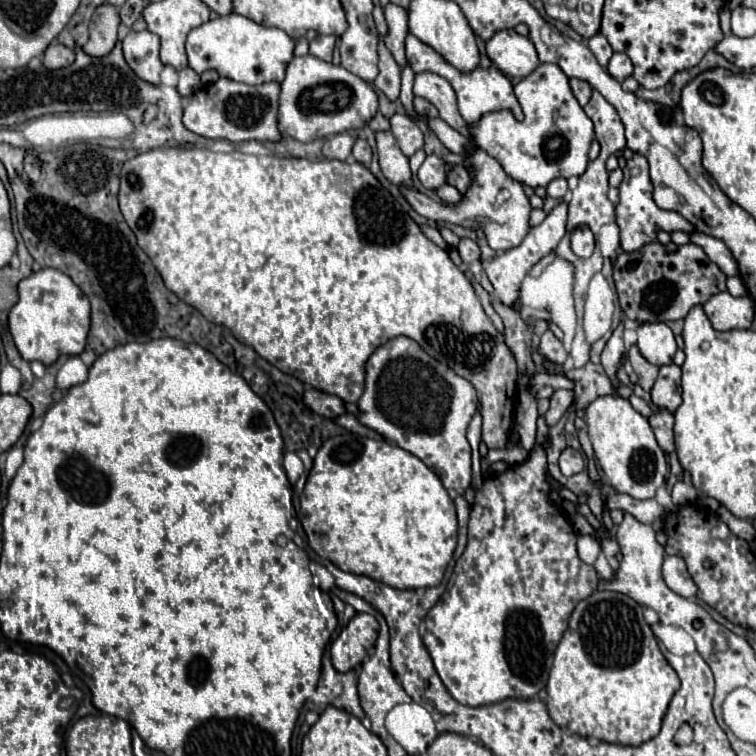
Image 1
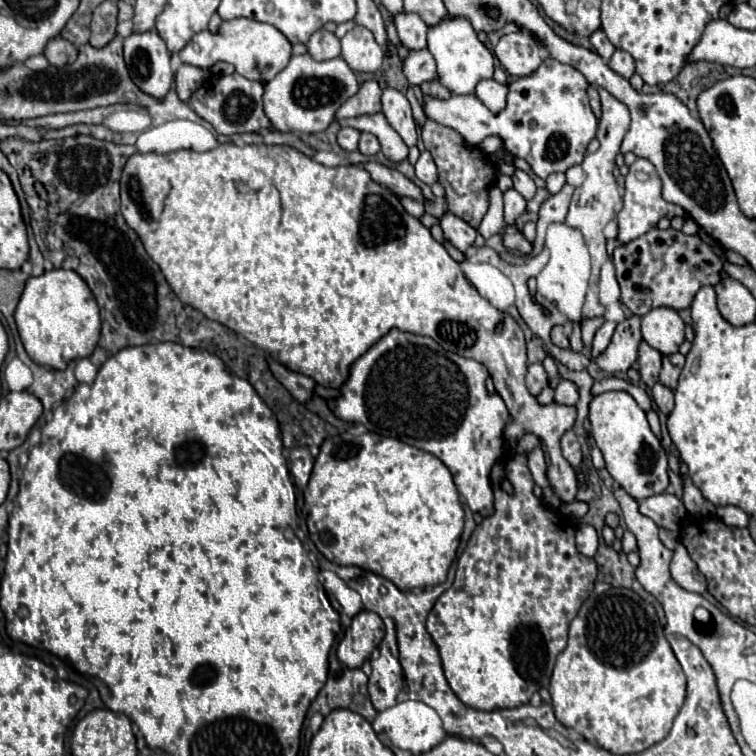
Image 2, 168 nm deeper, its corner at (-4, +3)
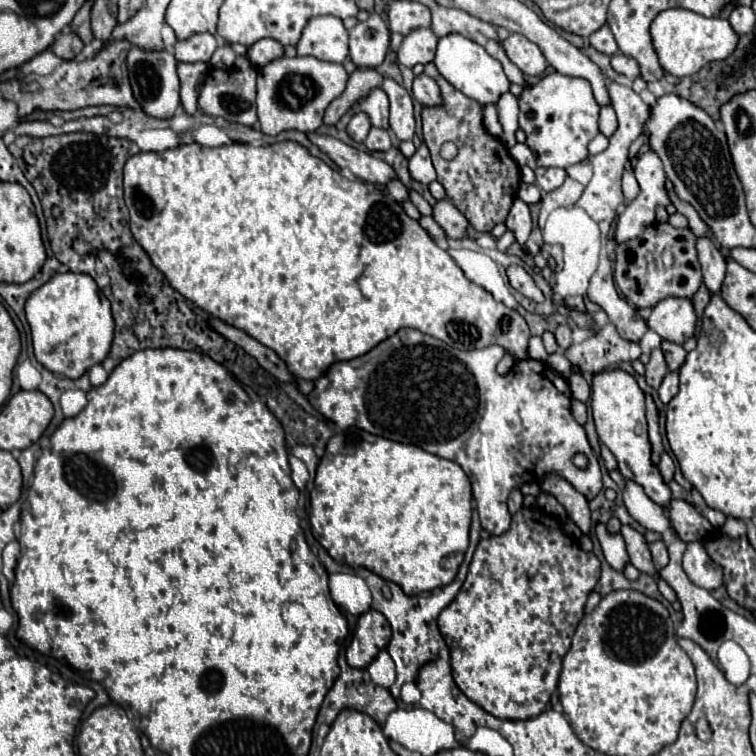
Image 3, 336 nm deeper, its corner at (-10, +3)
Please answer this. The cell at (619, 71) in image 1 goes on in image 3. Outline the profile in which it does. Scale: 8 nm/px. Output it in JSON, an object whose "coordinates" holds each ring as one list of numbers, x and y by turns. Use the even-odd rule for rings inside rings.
{"coordinates":[[622,53,618,55,612,55,612,69,620,75,626,75,628,79,636,79,640,75,640,69,638,69,638,63,632,59,632,57,626,57]]}

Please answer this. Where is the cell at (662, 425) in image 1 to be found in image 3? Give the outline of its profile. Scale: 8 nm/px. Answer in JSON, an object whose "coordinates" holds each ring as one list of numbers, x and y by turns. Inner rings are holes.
{"coordinates":[[668,371,662,385,660,385,660,389,658,389,658,395,660,395,662,403,668,403,676,393,678,393,678,373]]}

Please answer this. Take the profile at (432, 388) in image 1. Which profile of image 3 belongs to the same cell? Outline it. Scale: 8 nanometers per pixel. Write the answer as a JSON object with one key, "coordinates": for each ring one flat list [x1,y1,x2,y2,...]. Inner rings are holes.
{"coordinates":[[400,329,394,337,382,341,368,355,330,365,330,369,326,369,326,373,314,381,314,391,308,395,308,401,314,409,318,409,318,413,342,429,360,425,360,429,372,435,410,443,438,457,456,461,472,481,482,529,486,529,490,535,502,535,510,527,506,499,512,489,520,489,526,481,540,481,546,473,556,473,588,501,594,499,602,489,598,459,586,439,584,427,578,425,570,413,572,395,568,381,552,371,548,363,530,357,516,361,506,375,498,375,496,363,502,359,502,355,502,347,460,351,418,329],[578,451,590,459,588,469,584,471,572,463,572,457]]}

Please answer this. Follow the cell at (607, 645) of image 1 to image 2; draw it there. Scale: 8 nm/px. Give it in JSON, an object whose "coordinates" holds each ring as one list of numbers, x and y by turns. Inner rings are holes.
{"coordinates":[[612,587,604,595,592,593,580,607,578,615,570,623,568,645,558,655,548,689,556,719,562,725,574,729,584,735,584,739,608,749,610,753,628,755,640,753,668,735,686,697,686,679,664,637,664,627,660,625,654,607,632,589]]}

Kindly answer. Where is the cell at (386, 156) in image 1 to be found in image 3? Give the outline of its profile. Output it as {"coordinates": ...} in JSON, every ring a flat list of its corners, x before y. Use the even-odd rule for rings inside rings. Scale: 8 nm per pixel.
{"coordinates":[[372,89,364,99,360,99,358,103,354,103,346,115,342,115,342,119,336,123,336,129,346,129,350,117,358,111,364,111,368,113,370,121,374,127,382,127,382,129,388,129,388,95,382,91,382,89]]}

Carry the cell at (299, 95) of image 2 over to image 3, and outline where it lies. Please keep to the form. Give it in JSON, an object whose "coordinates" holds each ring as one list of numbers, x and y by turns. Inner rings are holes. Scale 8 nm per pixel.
{"coordinates":[[280,57,258,69,256,81,256,105,260,131,266,135,278,135,288,129,302,133,316,131,322,125,324,111,332,99,336,99,348,81,348,73,340,63,320,61,316,57]]}

